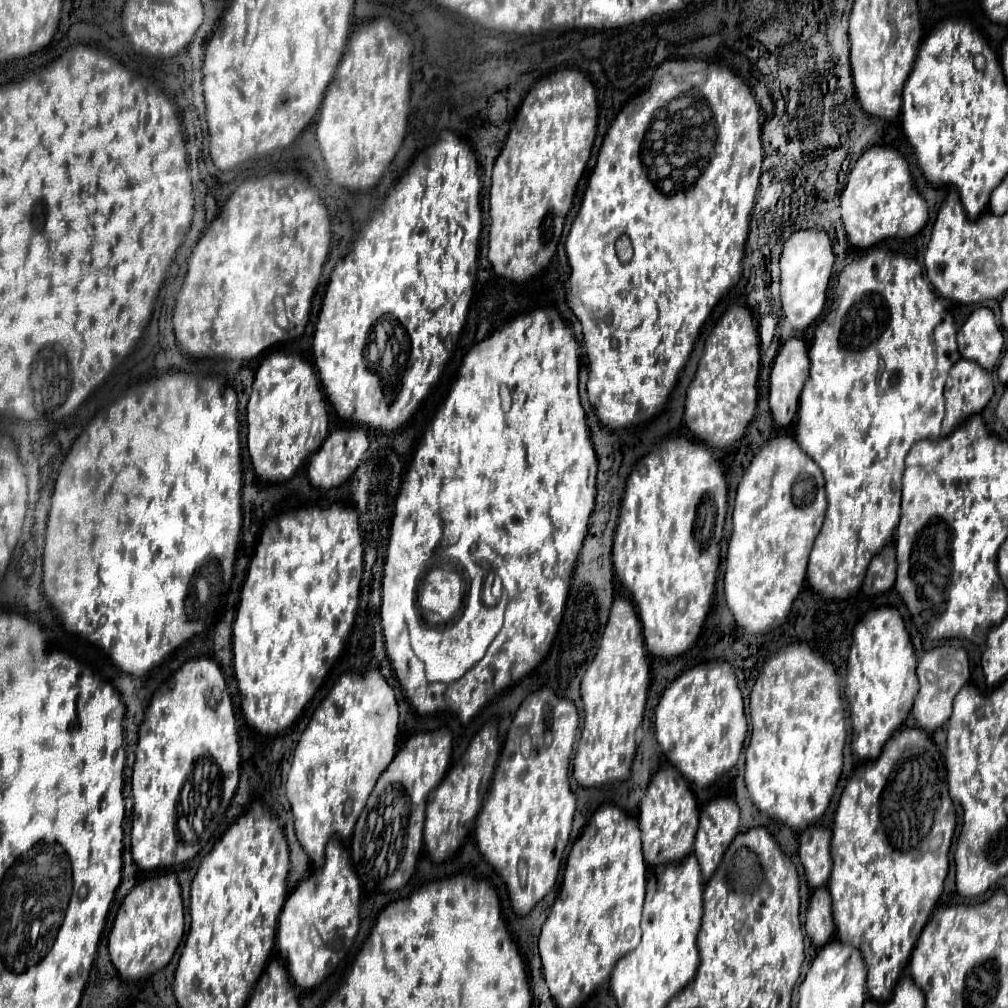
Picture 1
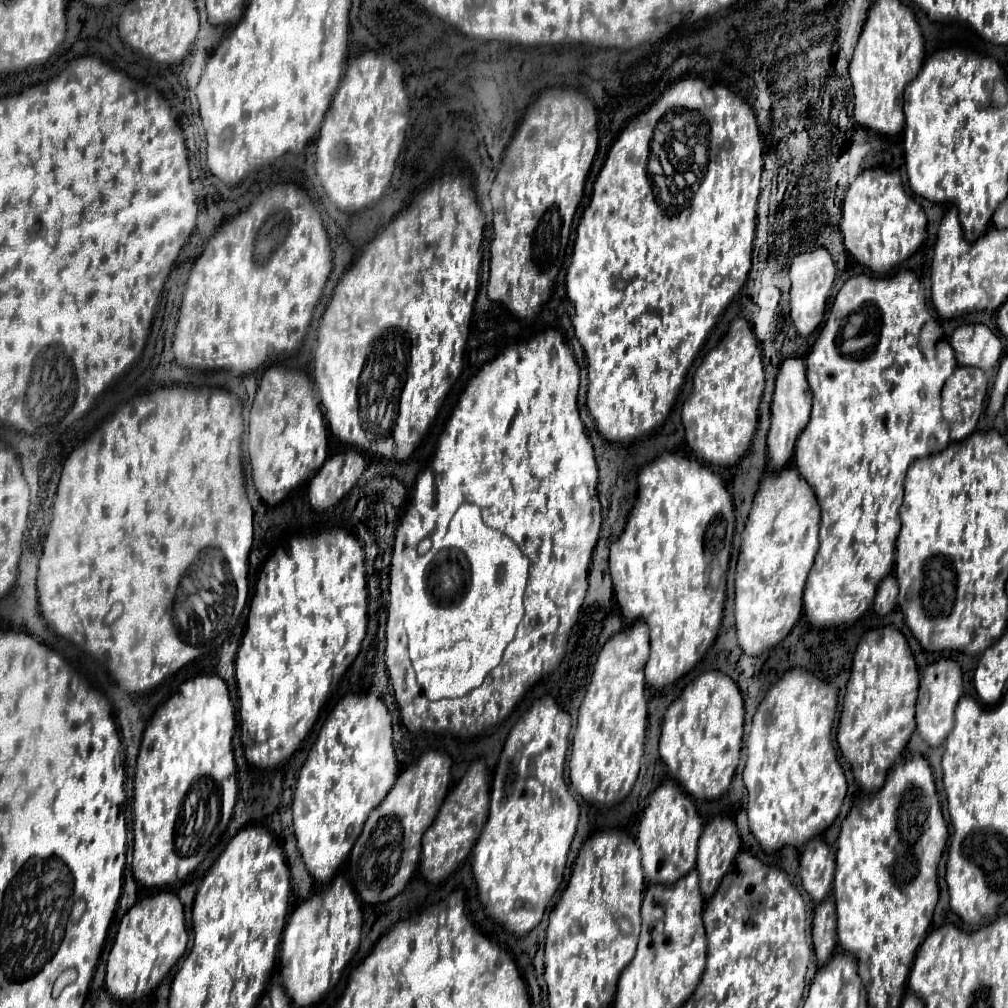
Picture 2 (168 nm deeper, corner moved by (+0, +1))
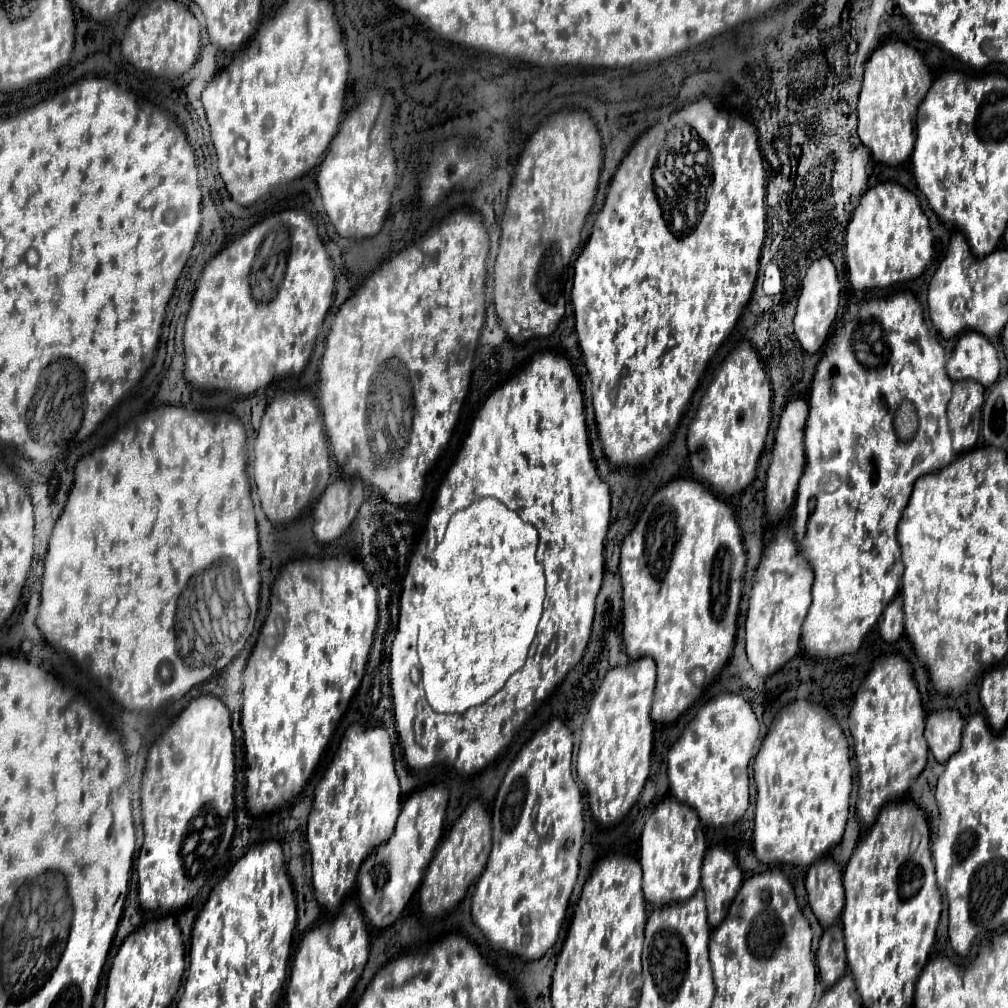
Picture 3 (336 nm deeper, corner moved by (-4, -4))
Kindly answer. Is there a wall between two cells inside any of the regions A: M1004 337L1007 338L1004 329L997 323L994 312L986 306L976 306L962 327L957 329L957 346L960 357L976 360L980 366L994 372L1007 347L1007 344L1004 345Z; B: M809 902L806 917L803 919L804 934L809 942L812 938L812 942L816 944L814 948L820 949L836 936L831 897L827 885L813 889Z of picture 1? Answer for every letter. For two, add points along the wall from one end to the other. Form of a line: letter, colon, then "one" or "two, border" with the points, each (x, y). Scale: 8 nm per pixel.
A: one
B: one

